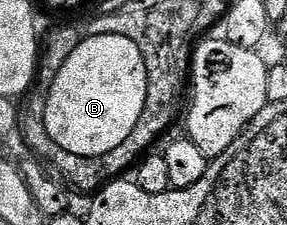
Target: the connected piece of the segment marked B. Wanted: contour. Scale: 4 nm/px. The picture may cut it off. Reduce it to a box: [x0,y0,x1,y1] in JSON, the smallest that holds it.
[45,35,147,157]

